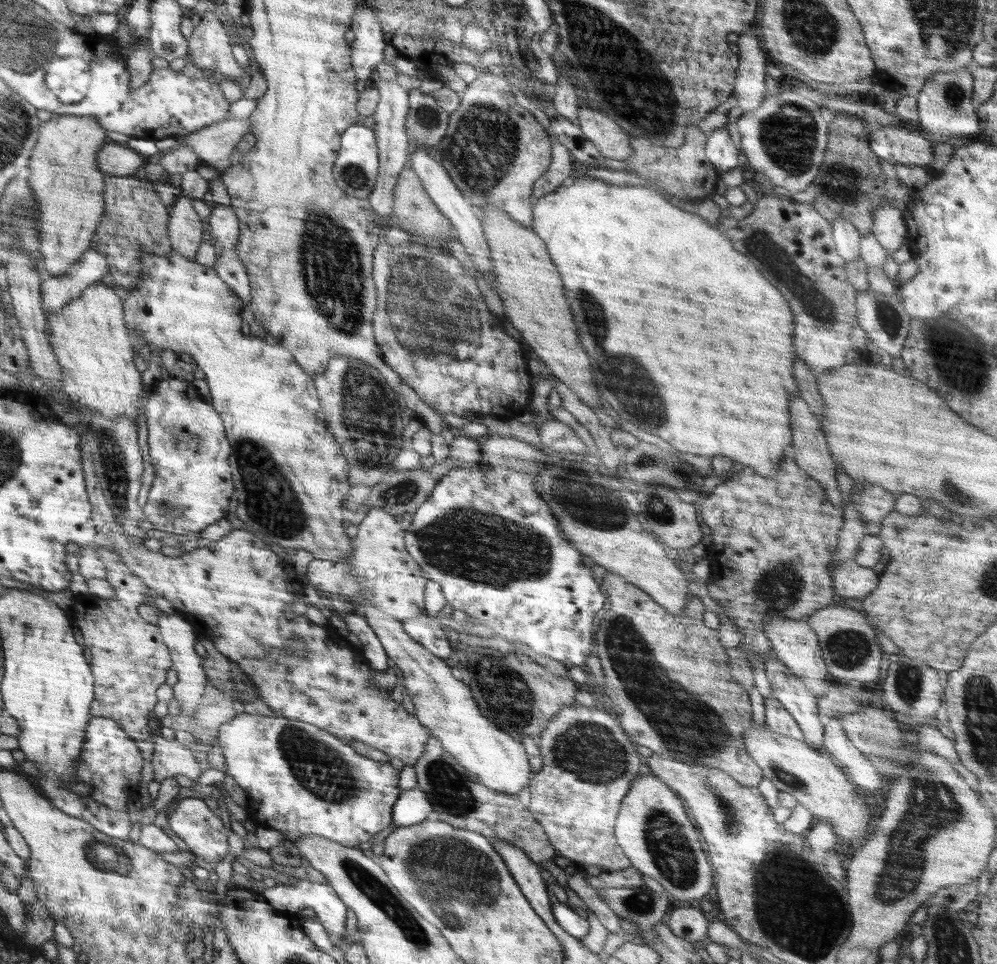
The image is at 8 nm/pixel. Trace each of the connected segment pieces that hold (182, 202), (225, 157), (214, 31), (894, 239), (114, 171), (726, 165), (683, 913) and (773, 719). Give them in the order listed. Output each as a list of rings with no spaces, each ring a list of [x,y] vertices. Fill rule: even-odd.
[[[179,193],[169,213],[169,239],[174,251],[196,260],[202,242],[200,218],[192,208],[192,198]]]
[[[228,116],[226,120],[217,122],[212,127],[180,137],[177,146],[191,148],[199,156],[202,165],[223,171],[231,166],[229,156],[235,144],[251,132],[249,118],[236,119]]]
[[[208,9],[202,15],[202,22],[196,27],[192,36],[188,38],[187,60],[198,69],[207,74],[228,77],[237,83],[245,84],[248,79],[248,71],[244,71],[236,62],[231,49],[230,38],[228,37],[225,23],[217,18],[214,9]]]
[[[889,203],[879,206],[871,212],[873,225],[871,232],[875,234],[882,248],[892,254],[905,242],[906,223],[900,209]]]
[[[107,142],[98,154],[98,164],[102,172],[111,177],[134,176],[144,159],[127,145]]]
[[[728,128],[715,129],[707,138],[705,156],[721,176],[737,166],[739,148],[731,140]]]
[[[677,908],[666,919],[668,919],[669,929],[678,938],[693,944],[707,942],[706,934],[710,920],[706,919],[702,909]]]
[[[775,694],[764,697],[765,724],[775,733],[795,738],[796,740],[805,740],[804,733],[794,717],[788,712],[782,704],[778,702]]]

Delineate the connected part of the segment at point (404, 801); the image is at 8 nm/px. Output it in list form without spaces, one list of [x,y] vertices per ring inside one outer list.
[[[418,785],[407,791],[401,791],[395,800],[392,811],[392,823],[396,826],[412,826],[428,818],[432,805],[426,793]]]

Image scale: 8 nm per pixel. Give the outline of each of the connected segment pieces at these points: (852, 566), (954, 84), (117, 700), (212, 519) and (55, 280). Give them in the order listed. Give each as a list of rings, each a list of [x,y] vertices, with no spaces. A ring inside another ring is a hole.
[[[854,559],[843,560],[833,570],[833,590],[839,599],[865,598],[878,586],[878,574],[871,568],[860,566]]]
[[[967,70],[940,71],[929,76],[917,96],[919,122],[926,133],[933,136],[934,143],[950,137],[980,134],[981,121],[976,106],[972,104],[973,76]]]
[[[95,548],[94,550],[106,567],[107,581],[114,587],[115,597],[109,599],[91,594],[86,599],[80,599],[80,604],[78,604],[77,598],[76,606],[73,608],[74,622],[76,622],[76,628],[80,630],[82,640],[91,652],[90,664],[96,677],[94,683],[96,698],[93,700],[89,711],[93,717],[110,717],[117,721],[122,728],[125,728],[126,733],[134,737],[134,740],[148,741],[151,736],[148,725],[149,715],[152,712],[150,708],[156,706],[157,688],[164,684],[168,670],[170,670],[170,666],[173,666],[173,662],[170,662],[171,652],[165,644],[161,629],[146,623],[137,612],[138,606],[145,602],[147,594],[151,593],[152,590],[124,562],[121,562],[116,554],[102,550],[102,548]]]
[[[172,376],[158,381],[152,388],[145,409],[150,462],[156,471],[154,482],[148,493],[148,502],[144,507],[146,519],[153,524],[155,530],[174,534],[174,536],[200,533],[210,524],[226,519],[229,514],[228,506],[232,498],[237,498],[237,493],[229,468],[231,446],[218,411],[202,400],[202,396],[192,386],[192,382]],[[162,507],[170,507],[170,509],[180,507],[183,515],[178,520],[170,520],[168,516],[162,514],[160,510]]]
[[[90,247],[89,251],[84,252],[80,260],[70,267],[66,275],[43,277],[41,280],[41,305],[45,314],[47,315],[60,307],[64,307],[68,301],[75,299],[81,293],[81,290],[92,283],[99,282],[108,273],[108,268],[108,263],[105,261],[103,254]]]

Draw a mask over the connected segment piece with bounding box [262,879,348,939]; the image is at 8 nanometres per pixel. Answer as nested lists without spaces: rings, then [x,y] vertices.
[[[298,879],[294,883],[276,885],[276,887],[264,888],[262,895],[268,901],[268,904],[281,913],[296,913],[302,908],[312,908],[317,913],[319,921],[328,932],[331,938],[341,936],[345,938],[345,922],[348,907],[343,900],[336,894],[336,891],[328,884],[309,881],[308,879]]]

